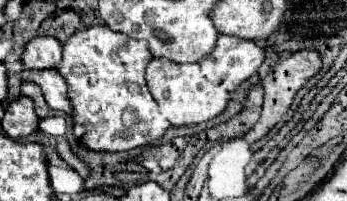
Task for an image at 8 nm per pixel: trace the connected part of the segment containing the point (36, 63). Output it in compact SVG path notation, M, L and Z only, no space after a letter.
M35 37L25 45L21 61L27 69L51 69L59 63L61 43L53 37Z

